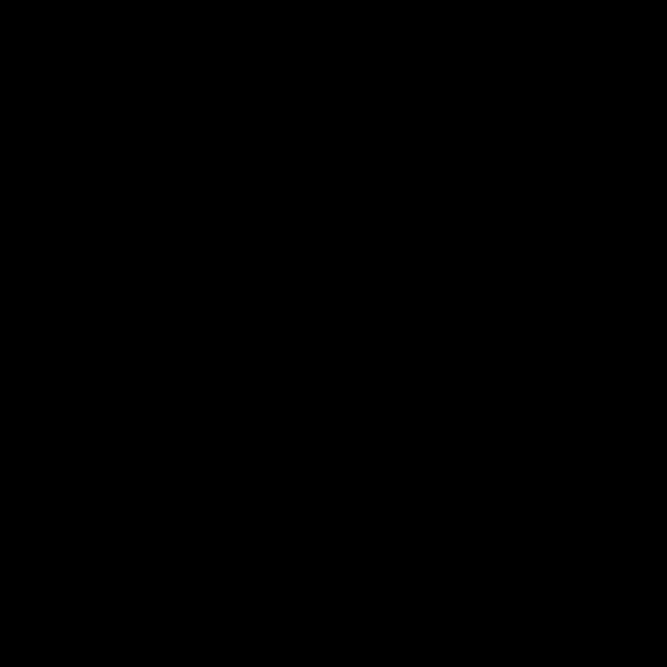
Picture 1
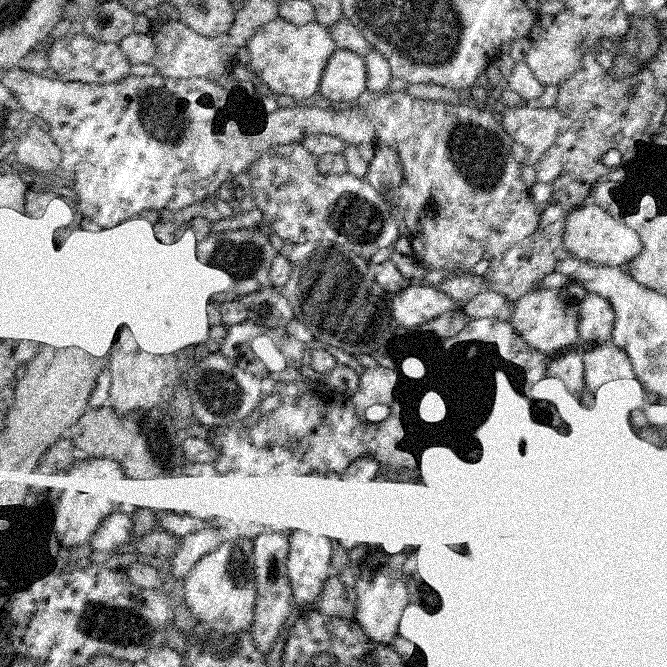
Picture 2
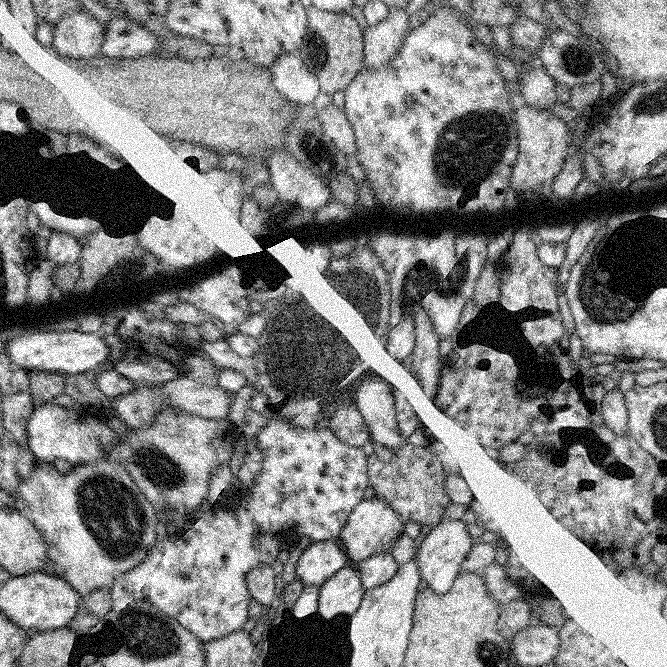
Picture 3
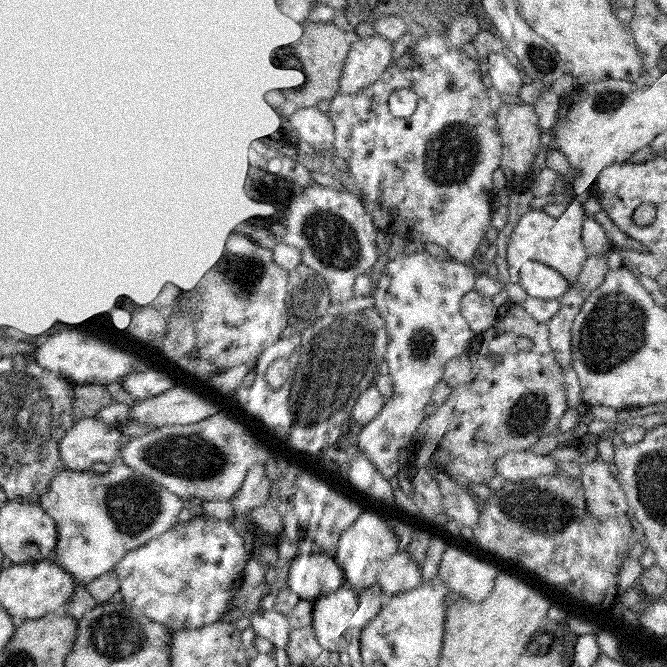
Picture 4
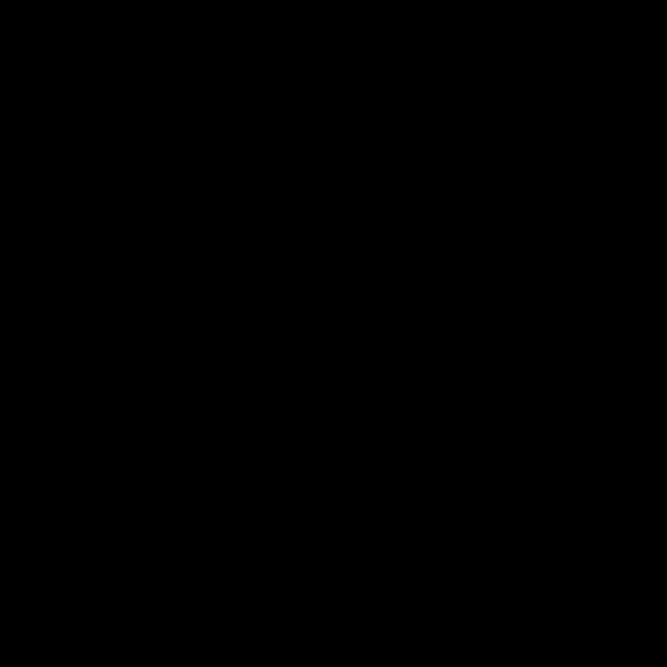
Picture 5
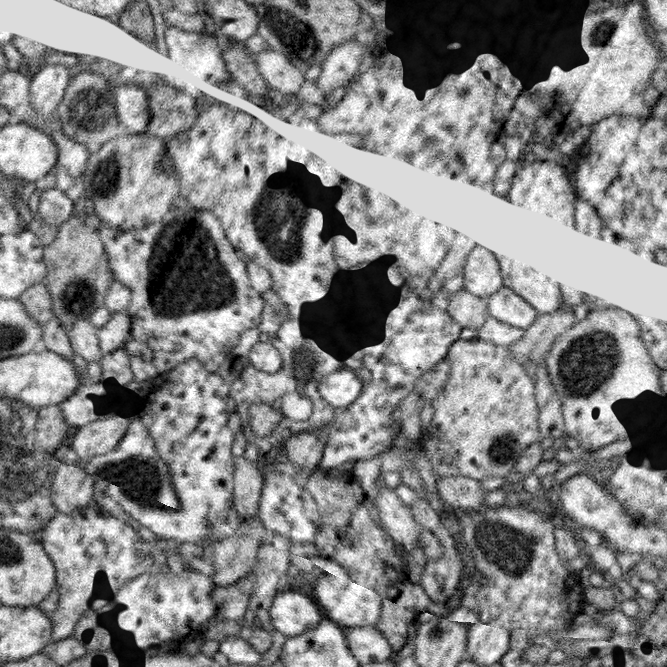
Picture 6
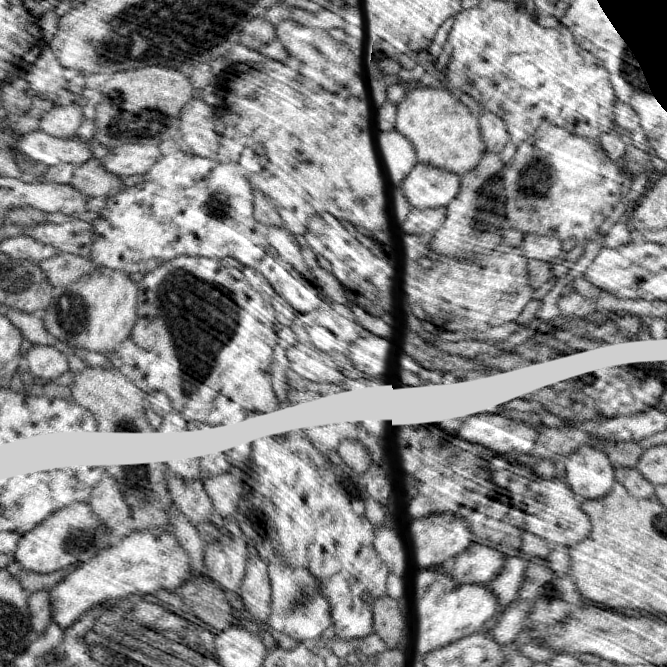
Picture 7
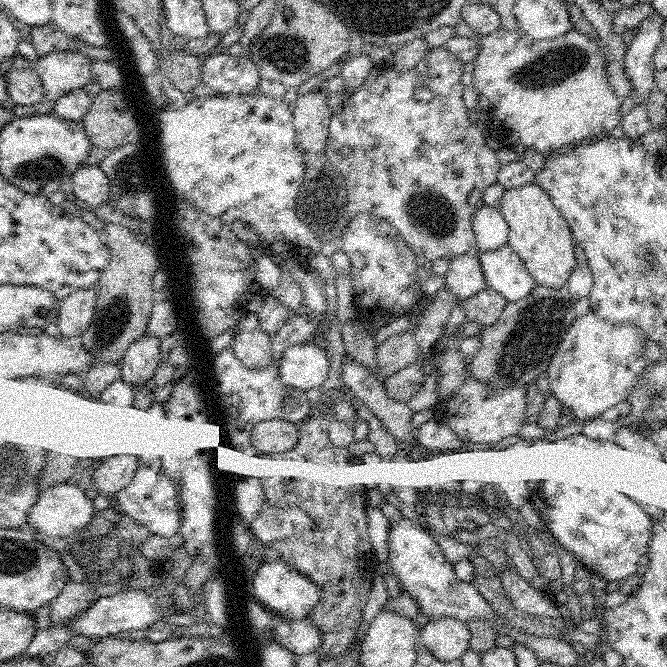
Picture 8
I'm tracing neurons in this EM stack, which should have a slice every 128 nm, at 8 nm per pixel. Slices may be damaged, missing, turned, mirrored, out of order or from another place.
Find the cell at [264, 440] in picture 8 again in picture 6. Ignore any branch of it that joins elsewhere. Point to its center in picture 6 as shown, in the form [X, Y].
[307, 450]

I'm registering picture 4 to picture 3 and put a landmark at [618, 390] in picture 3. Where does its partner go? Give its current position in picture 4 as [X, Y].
[609, 441]

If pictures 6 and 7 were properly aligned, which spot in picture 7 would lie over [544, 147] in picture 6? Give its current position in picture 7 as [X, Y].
[416, 67]

